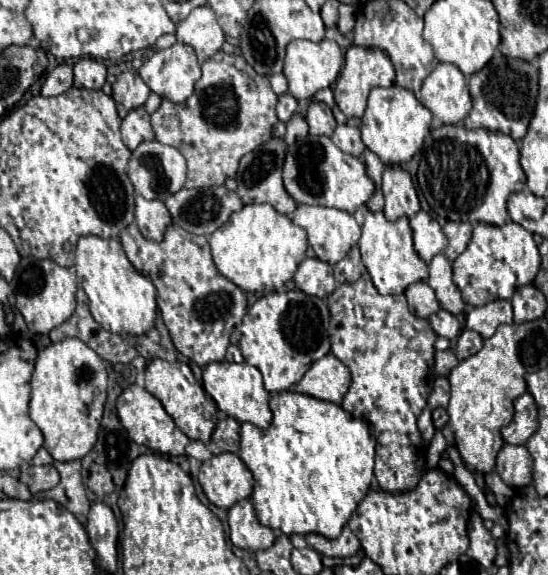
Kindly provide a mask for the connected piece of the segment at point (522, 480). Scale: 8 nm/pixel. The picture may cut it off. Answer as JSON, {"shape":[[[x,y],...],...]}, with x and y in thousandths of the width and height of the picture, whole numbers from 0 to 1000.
{"shape":[[[920,772],[909,786],[905,821],[927,845],[964,845],[971,838],[971,793],[960,783],[960,776]]]}

